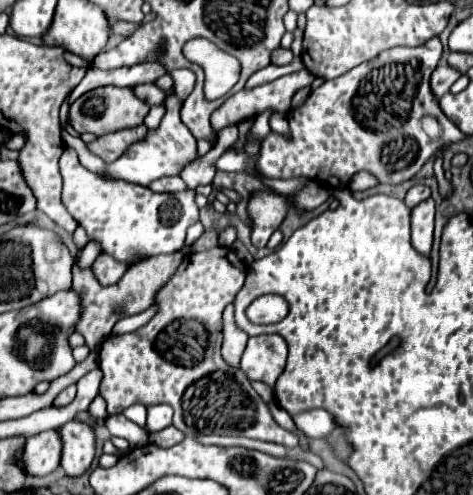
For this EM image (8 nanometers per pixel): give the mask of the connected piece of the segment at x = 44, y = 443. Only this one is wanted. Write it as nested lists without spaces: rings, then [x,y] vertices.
[[[51,429],[27,437],[27,443],[19,453],[23,455],[25,471],[43,477],[59,467],[61,451],[63,451],[63,441],[59,441],[59,431]]]

